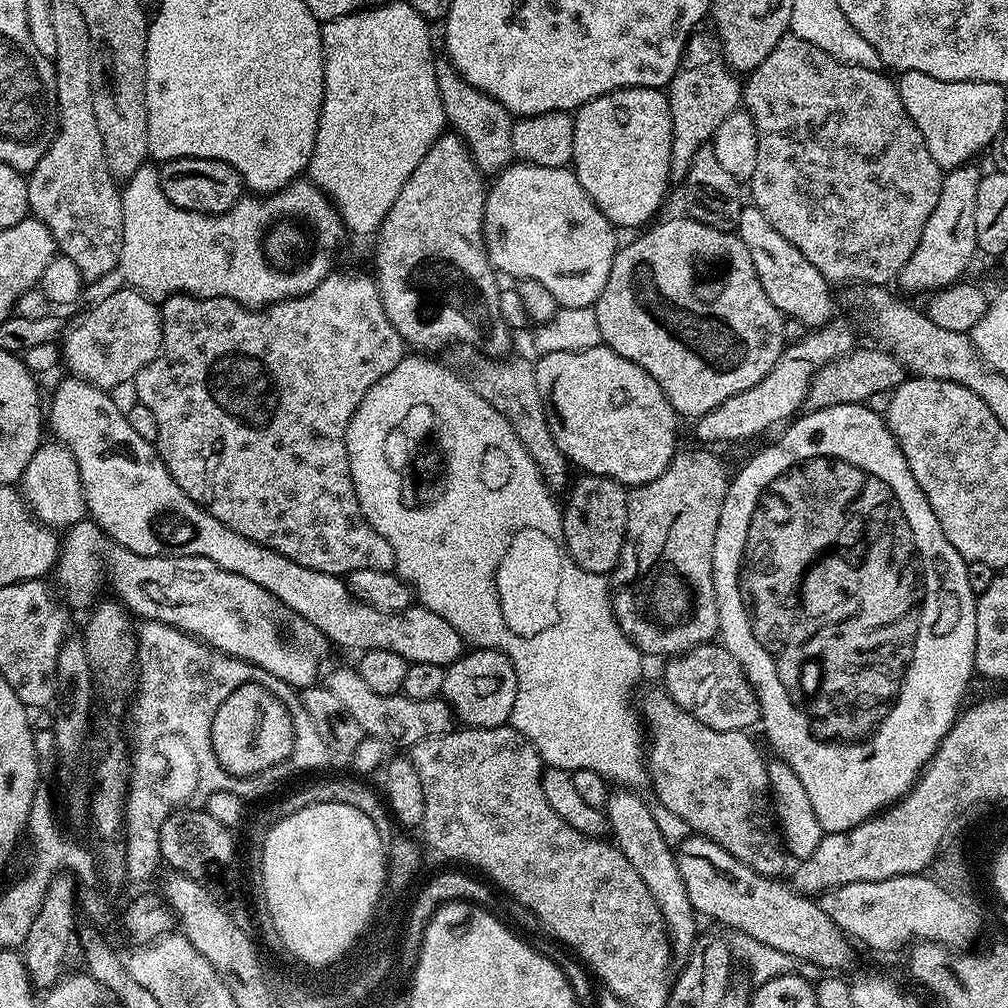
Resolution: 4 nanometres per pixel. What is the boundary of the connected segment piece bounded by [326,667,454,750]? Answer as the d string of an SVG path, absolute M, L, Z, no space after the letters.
M336 668L326 676L326 687L330 694L338 697L338 702L346 706L346 711L354 717L354 722L362 726L365 737L381 740L386 746L397 744L397 749L411 750L422 738L441 736L453 731L454 717L452 708L443 698L419 700L394 694L374 694L366 682L362 682L359 671L352 668Z

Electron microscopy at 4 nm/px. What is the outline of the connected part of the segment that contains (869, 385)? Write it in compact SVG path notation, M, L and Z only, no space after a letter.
M857 346L845 356L839 356L819 368L812 376L812 386L808 389L806 401L807 407L815 410L839 404L864 404L871 396L876 396L879 392L891 393L898 385L904 383L906 369L898 362L898 358L879 346L871 347Z

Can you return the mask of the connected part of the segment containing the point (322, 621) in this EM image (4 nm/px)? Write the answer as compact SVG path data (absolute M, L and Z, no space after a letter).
M79 378L64 380L56 388L52 396L52 405L46 408L46 424L52 427L52 432L59 443L64 444L72 451L78 462L78 472L82 478L84 496L88 499L87 515L95 520L104 535L114 544L120 544L126 550L143 556L163 556L169 551L168 544L160 540L156 533L156 519L163 512L169 512L176 524L176 540L180 543L179 551L185 556L205 556L210 558L222 570L230 570L230 574L242 574L242 578L250 578L250 582L258 582L262 590L274 594L281 604L284 604L294 614L306 618L319 632L333 645L340 648L353 648L356 654L363 654L370 650L390 650L394 654L402 654L409 664L418 662L434 662L435 664L450 665L466 651L464 637L442 618L442 614L434 614L434 610L423 606L413 606L386 614L382 610L374 610L374 606L365 604L353 595L351 587L341 577L331 576L318 570L310 570L306 566L298 566L290 558L262 546L245 536L239 536L230 530L218 518L214 518L205 508L195 504L188 497L186 490L174 482L170 470L162 462L156 445L146 442L130 427L126 412L119 409L112 401L111 395L105 389Z

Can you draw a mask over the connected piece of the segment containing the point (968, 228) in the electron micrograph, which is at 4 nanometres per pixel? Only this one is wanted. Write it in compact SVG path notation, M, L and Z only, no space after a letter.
M967 164L949 169L942 182L938 203L926 220L922 236L910 261L899 272L896 282L906 292L935 291L945 288L961 279L960 274L967 268L977 253L977 192L982 175L977 165Z

